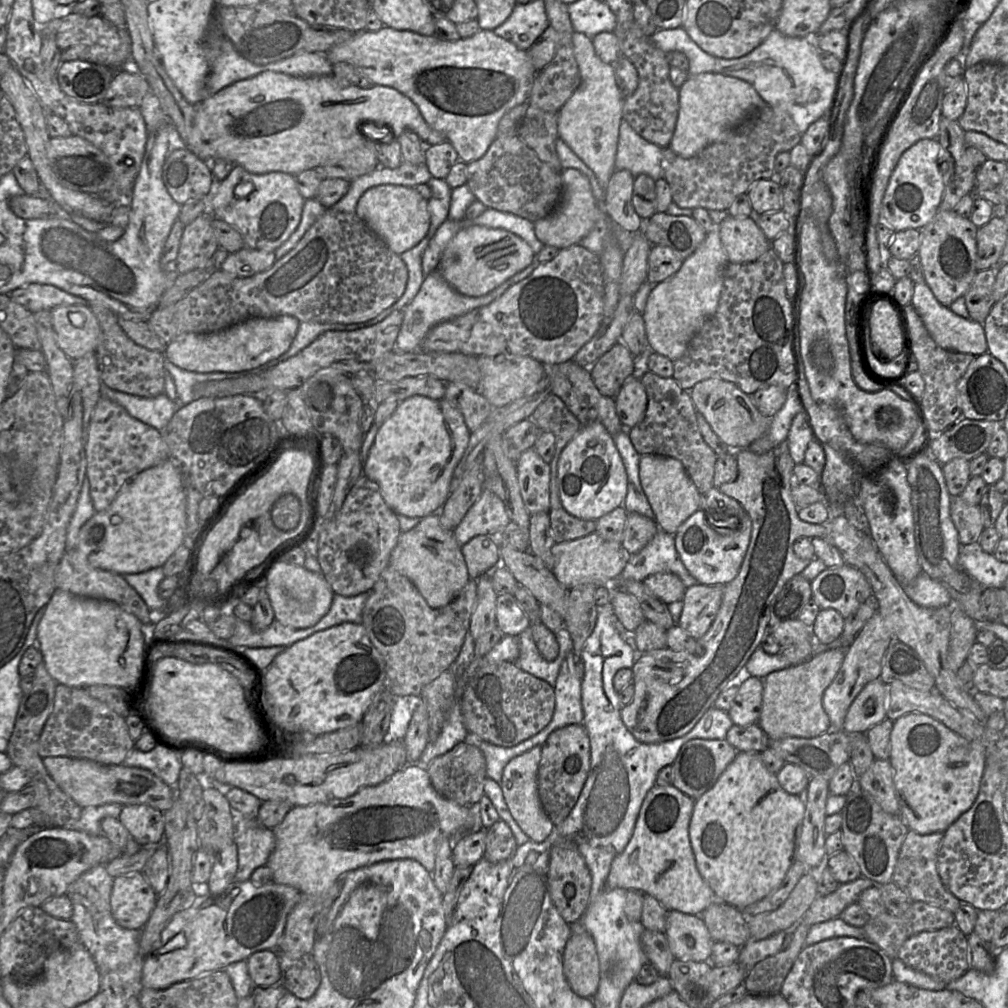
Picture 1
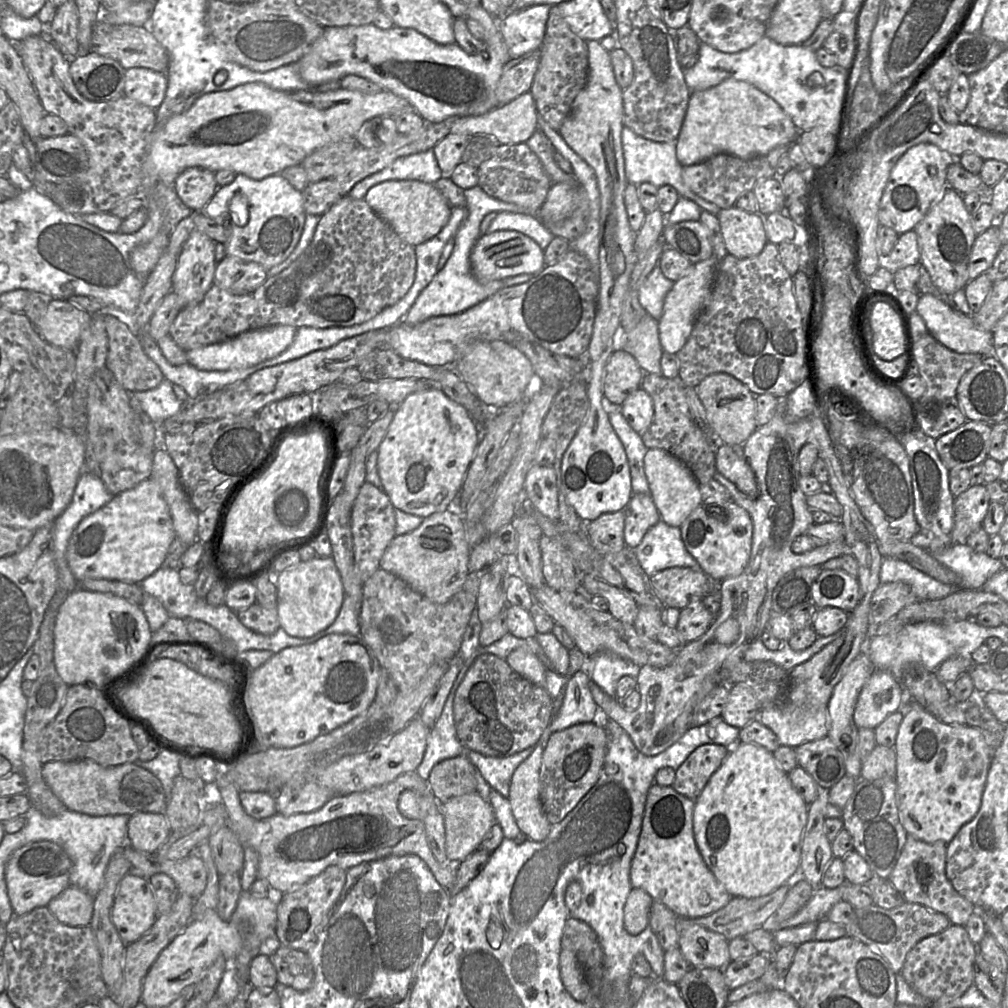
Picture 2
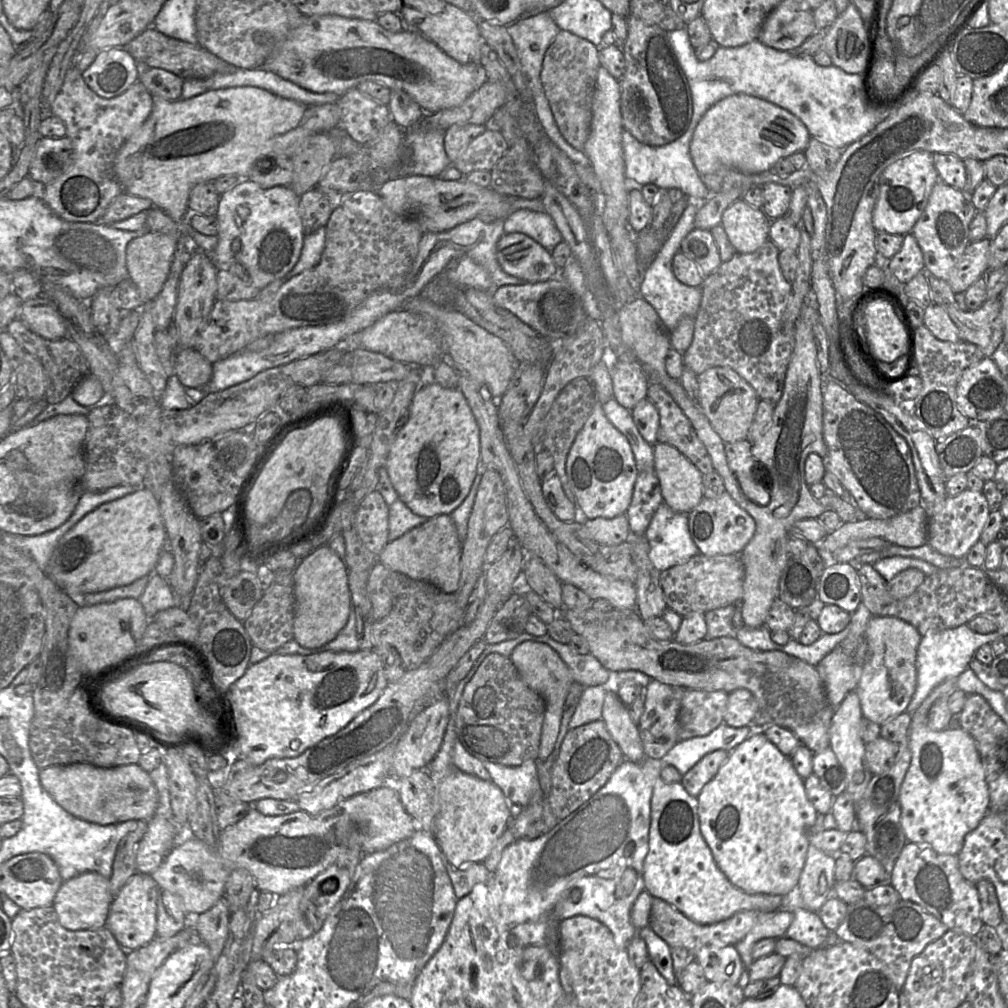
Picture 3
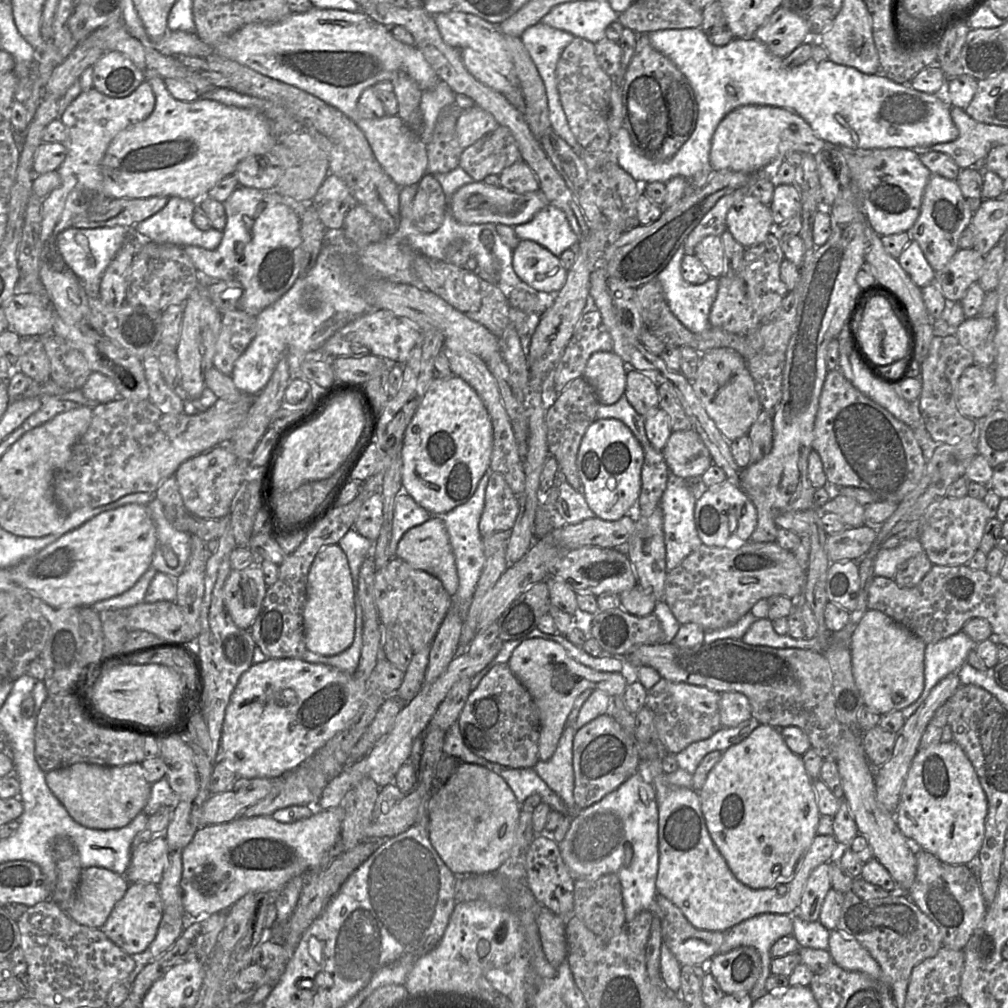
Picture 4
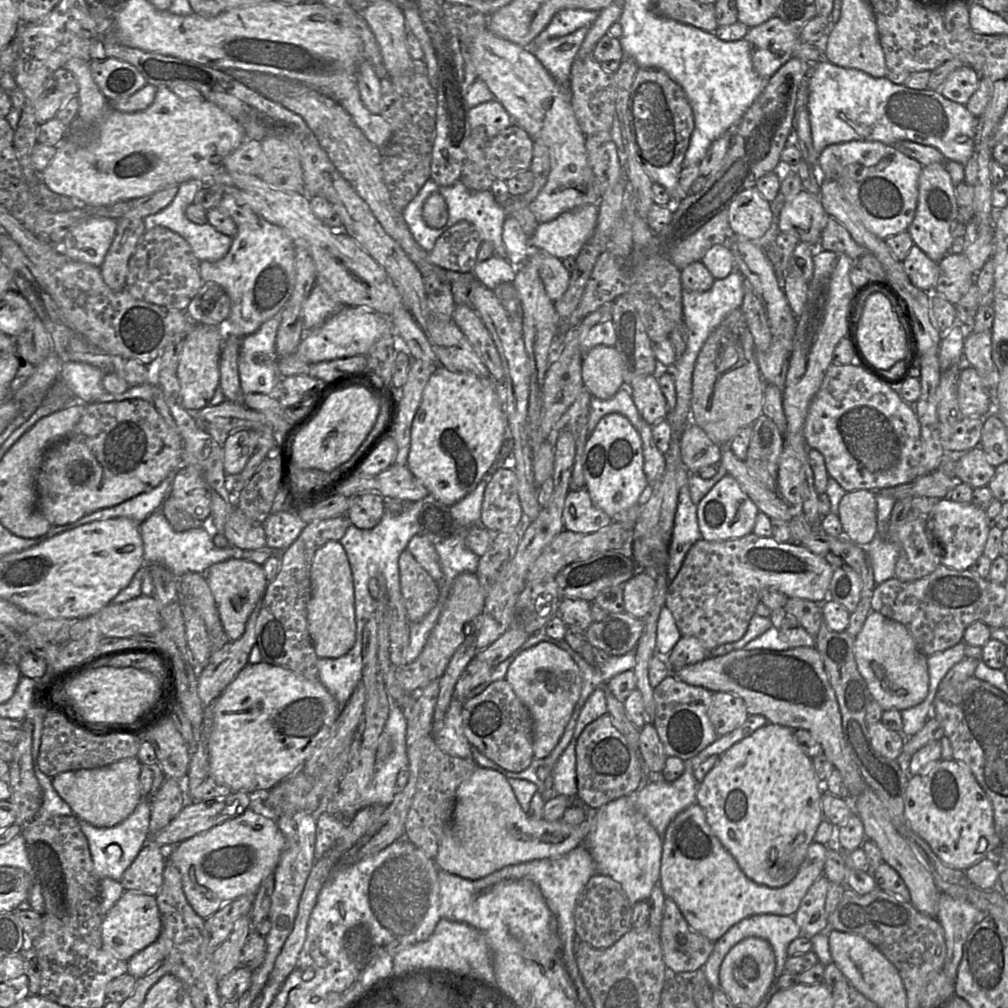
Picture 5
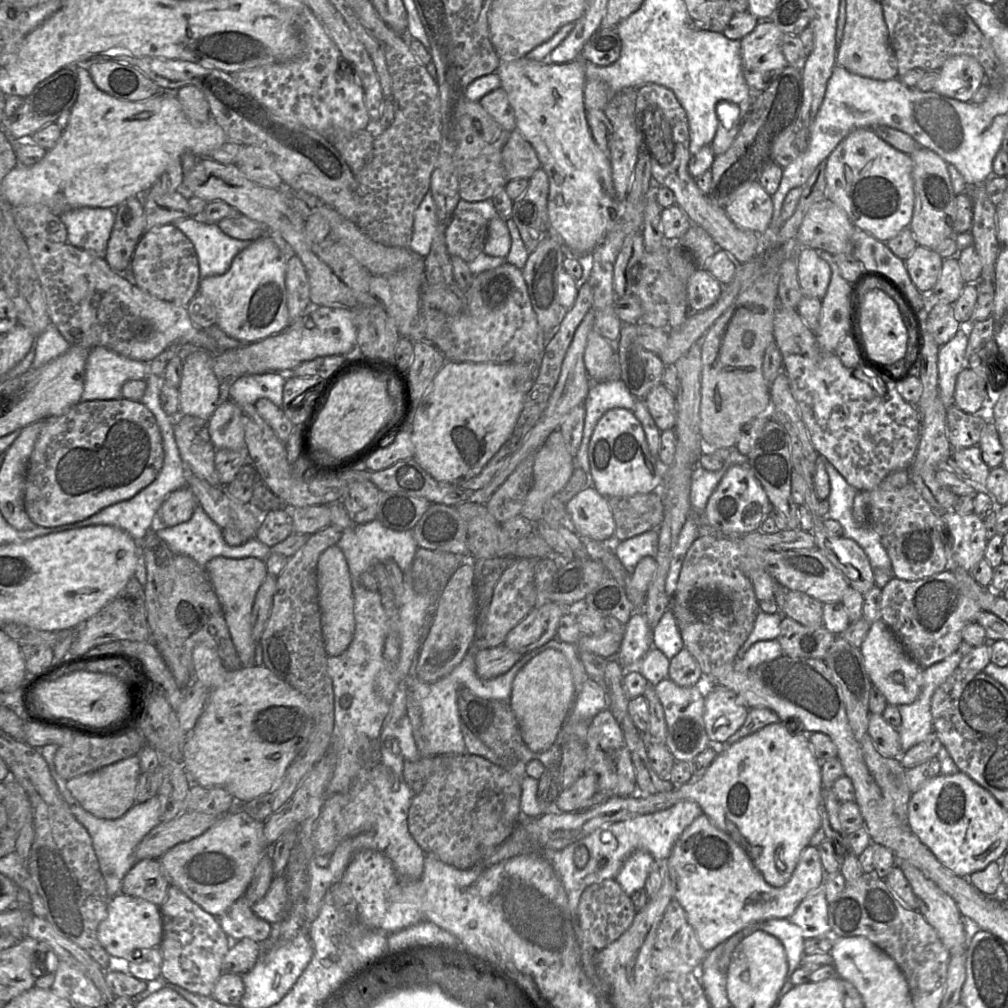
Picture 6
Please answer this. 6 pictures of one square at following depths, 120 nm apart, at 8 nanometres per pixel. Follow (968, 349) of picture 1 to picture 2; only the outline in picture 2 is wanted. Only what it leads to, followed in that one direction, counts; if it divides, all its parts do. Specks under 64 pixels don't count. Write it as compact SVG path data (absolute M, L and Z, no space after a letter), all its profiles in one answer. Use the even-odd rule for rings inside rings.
M919 294L916 312L921 316L930 334L942 345L957 353L993 354L992 333L976 326L971 315L965 315L945 301L931 295Z

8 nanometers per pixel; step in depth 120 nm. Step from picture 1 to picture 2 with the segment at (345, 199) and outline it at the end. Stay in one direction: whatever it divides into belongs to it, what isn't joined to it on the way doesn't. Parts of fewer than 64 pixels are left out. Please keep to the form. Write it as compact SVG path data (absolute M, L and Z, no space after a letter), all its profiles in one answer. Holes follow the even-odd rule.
M428 149L397 158L387 167L356 183L346 196L363 199L372 186L388 180L418 180L433 184L440 178L442 178L442 172L434 152Z

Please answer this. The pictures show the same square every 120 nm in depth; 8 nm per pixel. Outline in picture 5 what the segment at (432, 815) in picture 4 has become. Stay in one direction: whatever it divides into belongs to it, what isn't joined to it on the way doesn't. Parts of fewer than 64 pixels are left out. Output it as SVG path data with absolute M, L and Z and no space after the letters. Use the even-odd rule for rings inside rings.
M478 767L456 791L452 821L434 860L440 870L477 880L505 866L562 856L583 844L591 827L591 815L579 825L561 819L531 819L521 808L506 776L493 769Z

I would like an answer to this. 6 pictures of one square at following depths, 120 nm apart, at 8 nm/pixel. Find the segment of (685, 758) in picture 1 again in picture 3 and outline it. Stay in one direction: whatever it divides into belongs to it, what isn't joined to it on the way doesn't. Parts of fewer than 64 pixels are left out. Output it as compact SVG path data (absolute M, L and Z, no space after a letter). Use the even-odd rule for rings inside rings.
M715 750L706 754L696 765L682 776L681 783L686 791L697 797L702 788L717 774L727 760L729 753L725 750Z

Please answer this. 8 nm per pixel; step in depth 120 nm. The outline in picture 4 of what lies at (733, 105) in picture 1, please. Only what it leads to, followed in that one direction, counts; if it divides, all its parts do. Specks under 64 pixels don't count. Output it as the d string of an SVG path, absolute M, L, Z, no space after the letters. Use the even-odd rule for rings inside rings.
M745 105L728 113L717 126L711 142L709 164L714 172L731 170L755 174L764 168L776 168L790 151L815 155L824 147L825 141L819 139L810 126L795 112L770 106Z

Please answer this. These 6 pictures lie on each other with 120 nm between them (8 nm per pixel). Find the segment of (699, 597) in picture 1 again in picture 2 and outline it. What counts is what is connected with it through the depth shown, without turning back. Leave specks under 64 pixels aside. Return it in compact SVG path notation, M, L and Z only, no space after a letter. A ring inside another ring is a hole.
M702 599L693 600L680 612L676 626L684 643L702 637L713 623L715 617L705 607Z

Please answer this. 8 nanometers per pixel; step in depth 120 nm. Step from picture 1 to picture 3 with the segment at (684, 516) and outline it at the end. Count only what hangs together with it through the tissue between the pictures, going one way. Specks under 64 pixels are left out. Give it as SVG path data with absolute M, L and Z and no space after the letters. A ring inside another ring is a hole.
M666 443L653 447L663 502L676 512L689 513L704 498L703 474L675 447Z

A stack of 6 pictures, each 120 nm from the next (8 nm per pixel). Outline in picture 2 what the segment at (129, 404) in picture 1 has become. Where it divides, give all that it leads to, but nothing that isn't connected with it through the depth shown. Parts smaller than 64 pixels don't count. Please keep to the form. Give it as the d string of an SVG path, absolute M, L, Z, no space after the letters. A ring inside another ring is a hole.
M164 379L156 388L131 393L140 403L143 411L156 424L177 414L182 406L174 391L173 384Z

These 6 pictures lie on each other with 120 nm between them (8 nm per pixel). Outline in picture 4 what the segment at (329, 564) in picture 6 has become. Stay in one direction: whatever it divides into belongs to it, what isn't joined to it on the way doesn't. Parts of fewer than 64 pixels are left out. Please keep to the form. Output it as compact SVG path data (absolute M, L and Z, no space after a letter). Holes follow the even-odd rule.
M337 544L324 546L316 554L307 576L303 609L304 637L307 650L323 656L337 655L353 642L355 631L355 586L346 554Z

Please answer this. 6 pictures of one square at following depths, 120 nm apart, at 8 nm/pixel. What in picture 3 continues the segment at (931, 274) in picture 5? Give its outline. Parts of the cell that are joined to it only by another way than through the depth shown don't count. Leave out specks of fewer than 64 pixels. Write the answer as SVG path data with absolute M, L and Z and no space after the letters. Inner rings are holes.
M911 233L904 235L901 249L886 264L901 285L909 282L918 273L925 271L922 251Z

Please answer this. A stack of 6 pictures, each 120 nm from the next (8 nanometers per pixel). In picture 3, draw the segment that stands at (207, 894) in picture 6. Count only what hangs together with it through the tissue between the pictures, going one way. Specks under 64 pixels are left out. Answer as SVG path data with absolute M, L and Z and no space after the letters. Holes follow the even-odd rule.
M384 784L356 794L318 814L299 810L286 815L266 816L252 806L243 819L220 831L216 848L209 848L202 841L190 838L183 844L175 845L150 876L159 888L177 895L187 914L194 917L209 910L224 896L227 878L234 869L248 870L259 891L282 896L293 889L304 888L308 882L327 869L341 851L348 848L360 848L363 854L381 851L410 837L417 829L419 828L416 822L404 809L394 784Z

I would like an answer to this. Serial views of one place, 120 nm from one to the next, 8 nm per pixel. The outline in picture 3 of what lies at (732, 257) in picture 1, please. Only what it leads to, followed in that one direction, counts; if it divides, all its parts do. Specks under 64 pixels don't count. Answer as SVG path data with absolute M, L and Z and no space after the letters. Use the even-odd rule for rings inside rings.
M738 199L723 212L720 224L739 253L752 253L769 239L771 220L762 208L755 208L743 199Z

